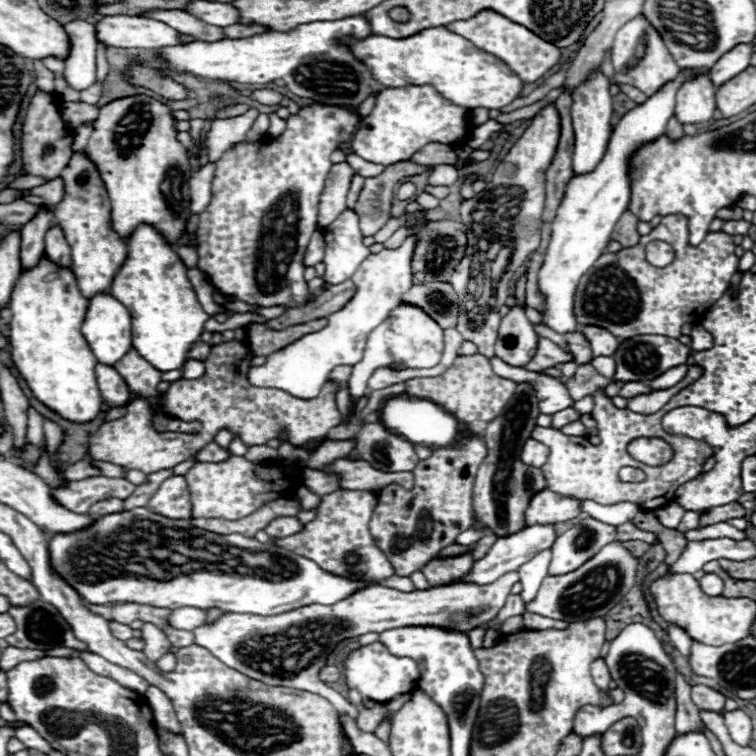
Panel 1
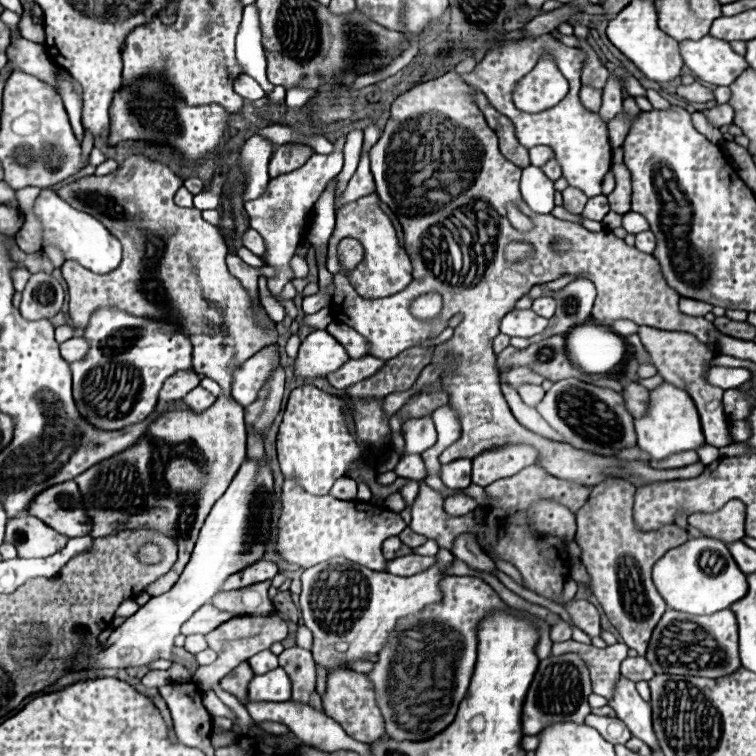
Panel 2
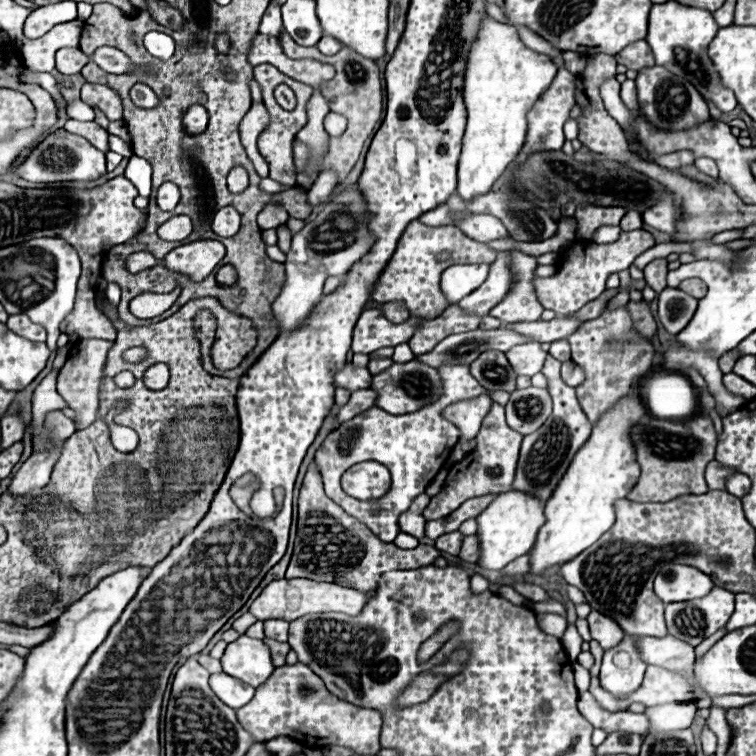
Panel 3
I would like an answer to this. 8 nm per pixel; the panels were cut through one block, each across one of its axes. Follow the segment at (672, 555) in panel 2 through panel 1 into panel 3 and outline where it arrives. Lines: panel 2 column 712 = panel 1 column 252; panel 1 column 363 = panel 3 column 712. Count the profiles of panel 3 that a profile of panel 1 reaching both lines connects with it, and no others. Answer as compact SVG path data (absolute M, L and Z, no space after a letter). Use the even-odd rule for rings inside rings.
M666 564L654 580L654 592L664 604L704 598L712 588L710 576L682 564Z

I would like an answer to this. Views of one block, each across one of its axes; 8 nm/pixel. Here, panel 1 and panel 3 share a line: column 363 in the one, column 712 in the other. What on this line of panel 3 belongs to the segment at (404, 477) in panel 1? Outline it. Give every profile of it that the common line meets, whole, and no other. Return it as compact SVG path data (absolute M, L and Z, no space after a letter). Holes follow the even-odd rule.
M716 460L714 462L710 462L708 466L706 466L706 482L708 482L708 488L710 490L726 490L726 486L724 486L724 480L726 480L726 476L730 476L730 474L734 474L736 470L726 470L722 464L718 464Z

